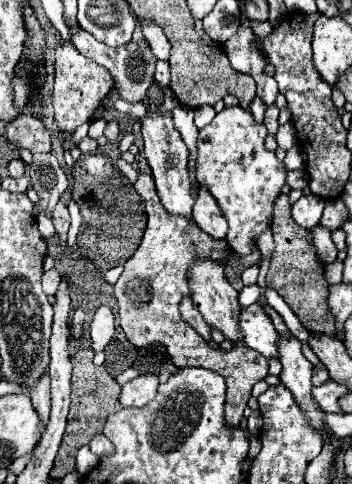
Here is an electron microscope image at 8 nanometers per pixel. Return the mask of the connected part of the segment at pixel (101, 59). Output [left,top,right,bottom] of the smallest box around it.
[68,23,156,103]

